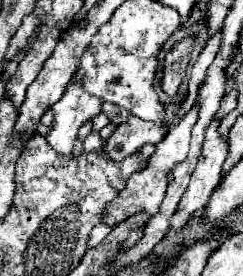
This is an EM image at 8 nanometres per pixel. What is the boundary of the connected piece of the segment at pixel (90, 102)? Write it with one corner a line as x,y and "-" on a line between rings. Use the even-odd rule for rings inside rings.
71,80
63,98
53,106
55,124
47,136
51,148
59,154
71,154
81,124
101,112
101,98
87,94
77,80

